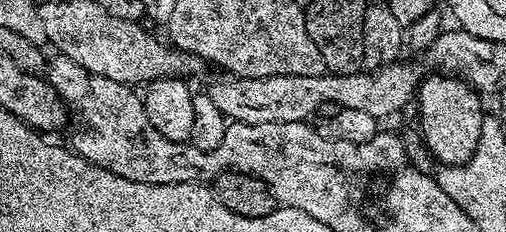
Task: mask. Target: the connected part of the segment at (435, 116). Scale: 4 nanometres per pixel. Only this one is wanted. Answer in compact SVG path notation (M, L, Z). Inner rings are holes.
M429 73L421 80L415 96L415 108L417 107L417 119L421 122L421 135L425 138L425 147L438 160L438 164L446 167L461 167L475 153L475 145L479 145L479 133L483 129L483 121L486 112L481 111L482 96L474 91L468 83L457 79L454 75L442 75Z

